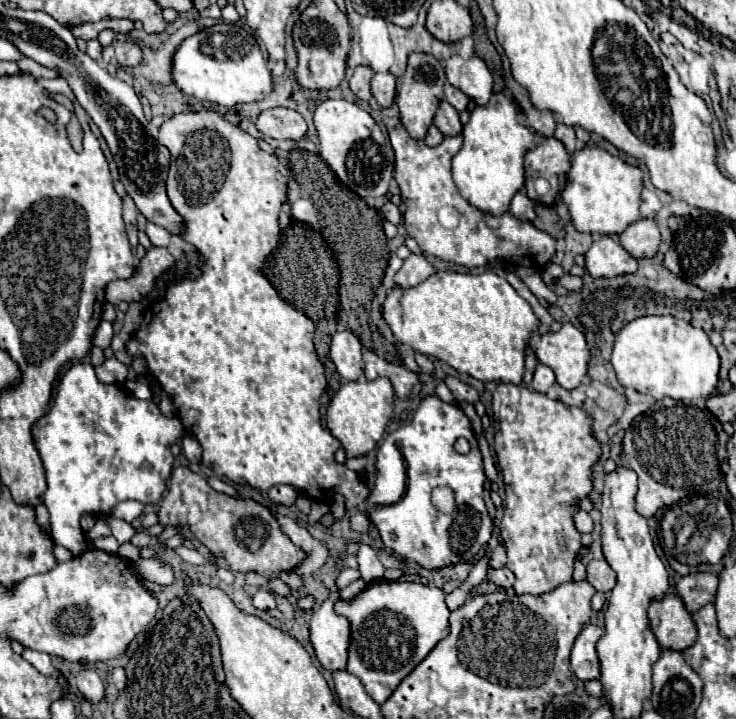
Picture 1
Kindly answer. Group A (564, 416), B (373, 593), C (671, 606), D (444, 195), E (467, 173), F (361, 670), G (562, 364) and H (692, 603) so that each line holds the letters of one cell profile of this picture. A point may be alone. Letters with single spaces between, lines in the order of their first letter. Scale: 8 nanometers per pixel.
A
B F
C
D
E
G
H

